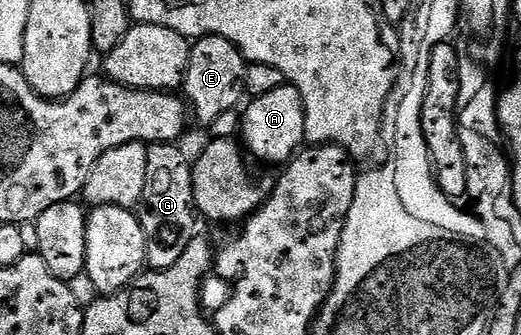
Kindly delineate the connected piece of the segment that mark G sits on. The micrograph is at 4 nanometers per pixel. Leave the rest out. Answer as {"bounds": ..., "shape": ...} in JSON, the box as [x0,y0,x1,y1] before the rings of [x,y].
{"bounds":[136,142,200,271],"shape":[[[159,142],[148,149],[148,172],[144,176],[142,201],[136,210],[146,233],[146,266],[151,271],[167,270],[184,256],[196,237],[200,223],[192,192],[192,164],[184,160],[177,144]]]}

